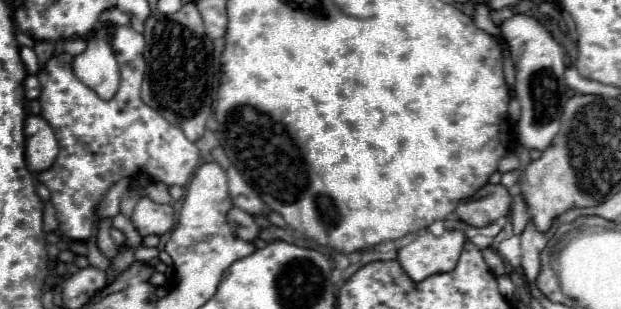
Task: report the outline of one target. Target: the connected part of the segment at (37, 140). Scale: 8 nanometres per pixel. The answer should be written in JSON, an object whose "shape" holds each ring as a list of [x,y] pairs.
{"shape":[[[29,115],[25,123],[25,161],[31,173],[47,171],[59,153],[57,137],[51,125],[39,115]]]}

